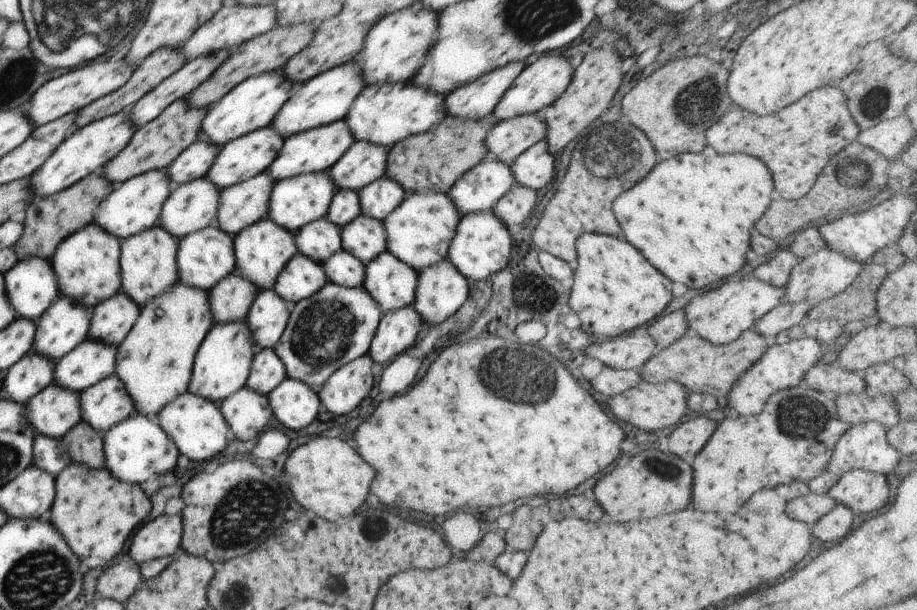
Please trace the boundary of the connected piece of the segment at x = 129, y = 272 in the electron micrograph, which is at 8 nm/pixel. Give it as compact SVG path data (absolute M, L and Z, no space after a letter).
M156 224L121 241L121 290L140 307L173 287L179 280L177 250L180 239Z

